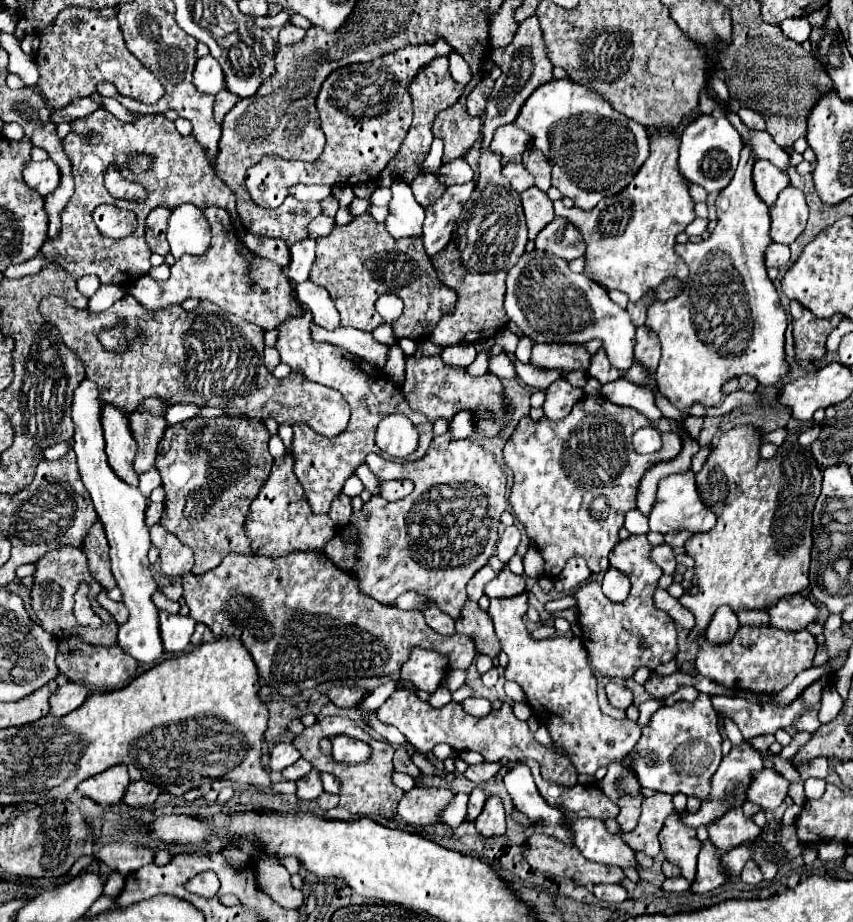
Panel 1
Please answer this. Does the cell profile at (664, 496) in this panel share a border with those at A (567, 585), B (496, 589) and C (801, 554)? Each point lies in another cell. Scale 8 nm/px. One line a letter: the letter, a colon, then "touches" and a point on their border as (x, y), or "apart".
A: apart
B: apart
C: touches (704, 505)

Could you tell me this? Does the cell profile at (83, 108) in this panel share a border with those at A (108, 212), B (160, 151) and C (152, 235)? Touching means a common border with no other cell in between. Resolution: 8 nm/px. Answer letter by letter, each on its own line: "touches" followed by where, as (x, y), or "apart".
A: apart
B: touches (87, 115)
C: apart

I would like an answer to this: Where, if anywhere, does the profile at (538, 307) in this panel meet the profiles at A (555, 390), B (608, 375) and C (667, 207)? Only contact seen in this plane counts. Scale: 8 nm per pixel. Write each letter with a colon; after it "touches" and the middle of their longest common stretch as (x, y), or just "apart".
A: apart
B: touches (610, 361)
C: touches (596, 281)

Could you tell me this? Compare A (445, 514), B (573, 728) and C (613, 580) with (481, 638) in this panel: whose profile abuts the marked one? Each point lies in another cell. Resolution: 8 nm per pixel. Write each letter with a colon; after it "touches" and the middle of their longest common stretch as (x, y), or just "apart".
A: touches (461, 611)
B: touches (494, 630)
C: apart

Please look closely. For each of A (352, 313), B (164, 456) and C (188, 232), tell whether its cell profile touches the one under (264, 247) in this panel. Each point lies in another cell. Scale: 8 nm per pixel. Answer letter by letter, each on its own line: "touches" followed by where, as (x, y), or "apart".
A: apart
B: apart
C: apart

